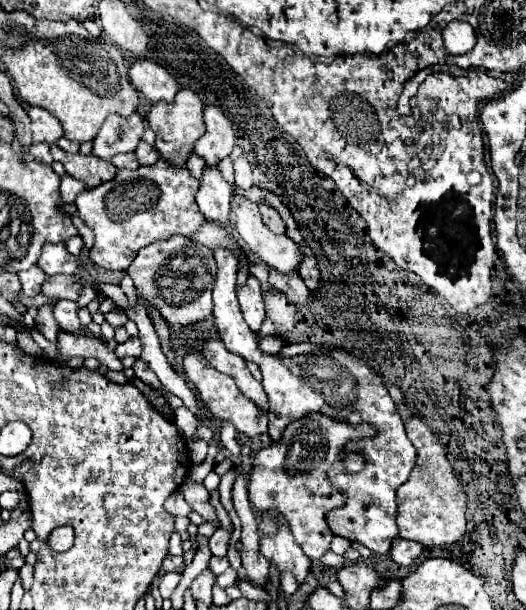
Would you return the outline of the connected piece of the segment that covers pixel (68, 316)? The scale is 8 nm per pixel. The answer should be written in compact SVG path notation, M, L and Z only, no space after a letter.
M59 300L59 302L55 304L53 314L55 314L61 330L73 332L73 334L77 334L77 332L83 330L83 326L81 326L81 322L79 322L79 316L77 316L77 302Z

